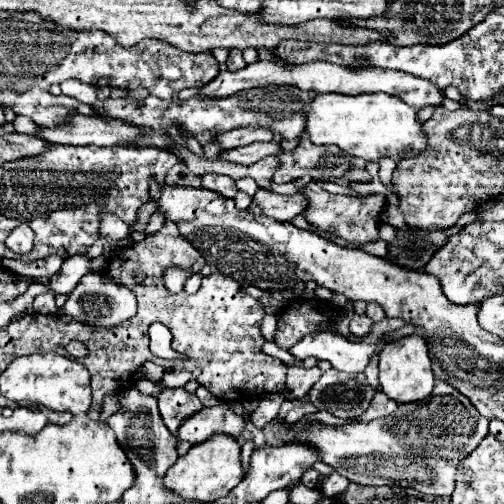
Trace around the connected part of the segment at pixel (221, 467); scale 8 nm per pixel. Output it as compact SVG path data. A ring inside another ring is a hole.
M216 434L210 440L204 440L188 450L186 456L180 456L176 464L168 470L164 484L166 488L174 490L186 500L202 500L212 502L222 496L226 496L240 480L244 478L244 468L240 460L240 444L238 440L232 440L228 434Z

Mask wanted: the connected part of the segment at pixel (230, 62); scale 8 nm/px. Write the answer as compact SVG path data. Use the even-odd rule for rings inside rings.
M232 50L228 60L226 60L226 66L228 66L228 70L242 70L242 68L246 68L242 52L240 50Z

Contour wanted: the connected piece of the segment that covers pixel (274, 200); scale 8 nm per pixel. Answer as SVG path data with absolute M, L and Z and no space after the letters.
M258 190L252 198L252 204L260 206L266 216L276 218L280 222L288 222L290 218L302 214L304 208L304 196L294 194L294 196L280 196L270 190Z

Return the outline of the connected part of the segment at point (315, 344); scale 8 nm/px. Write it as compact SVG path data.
M314 332L304 336L290 354L304 360L314 356L318 360L328 360L336 370L358 374L364 372L372 354L380 352L384 344L362 344L362 342L348 342L344 336L332 332Z

